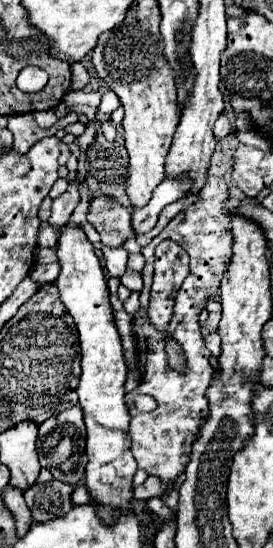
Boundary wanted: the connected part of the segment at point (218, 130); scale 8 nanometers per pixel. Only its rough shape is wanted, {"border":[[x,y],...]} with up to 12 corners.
{"border":[[221,114],[217,118],[213,134],[215,138],[225,138],[231,132],[229,118]]}

